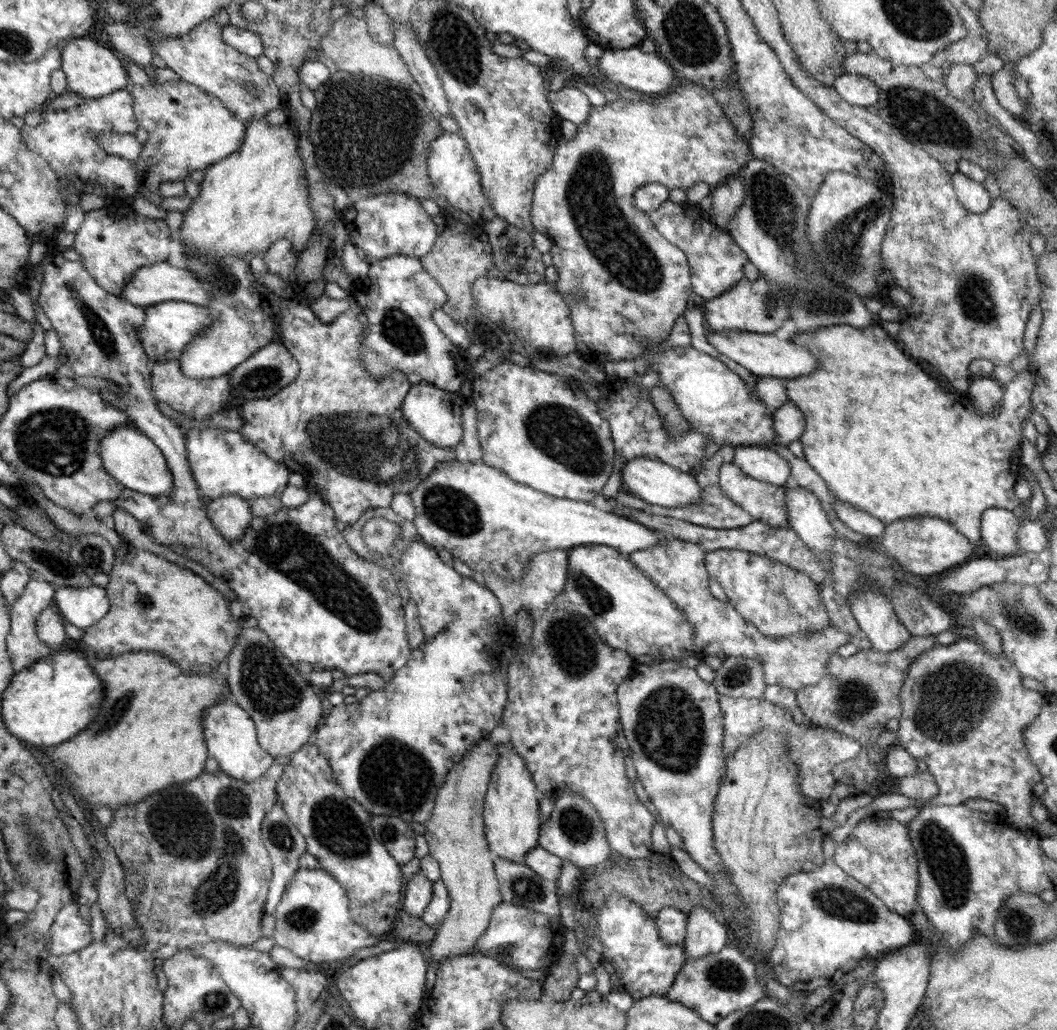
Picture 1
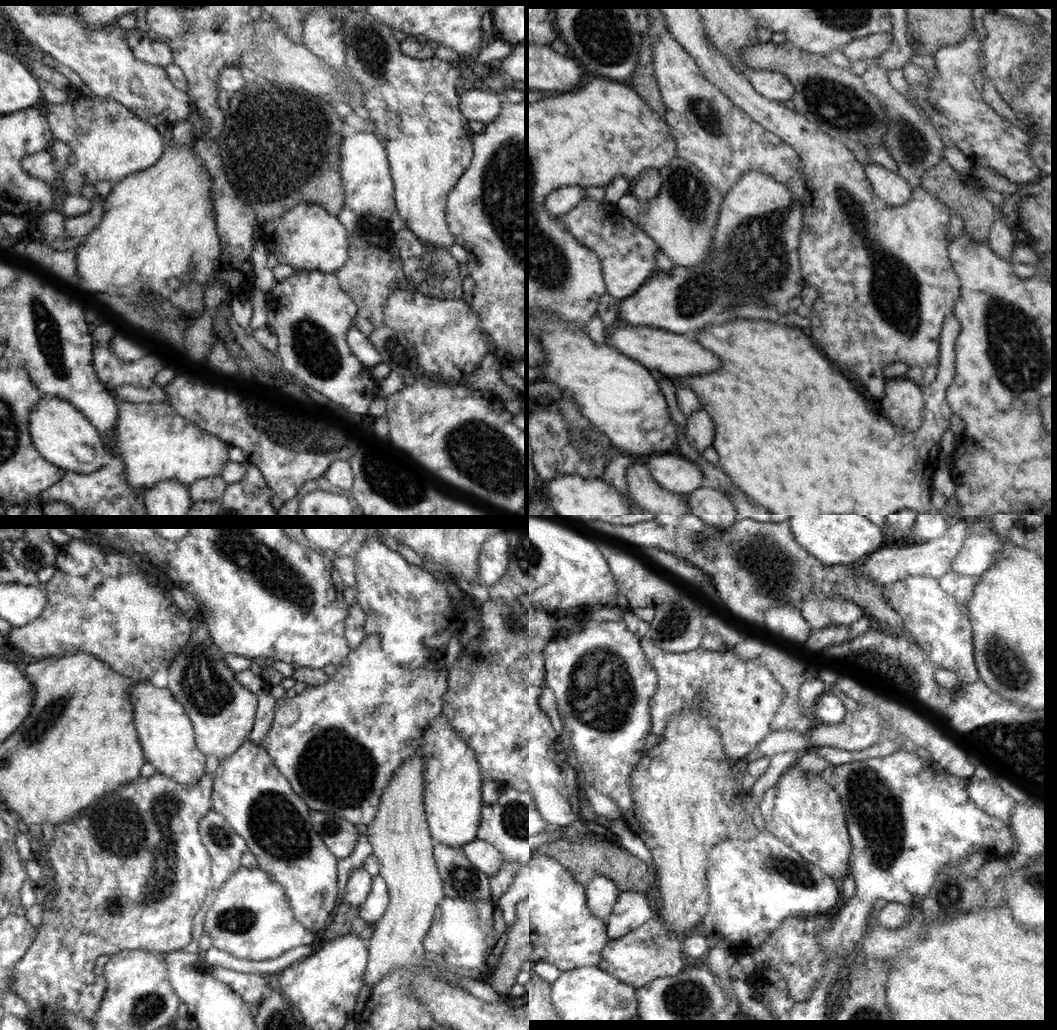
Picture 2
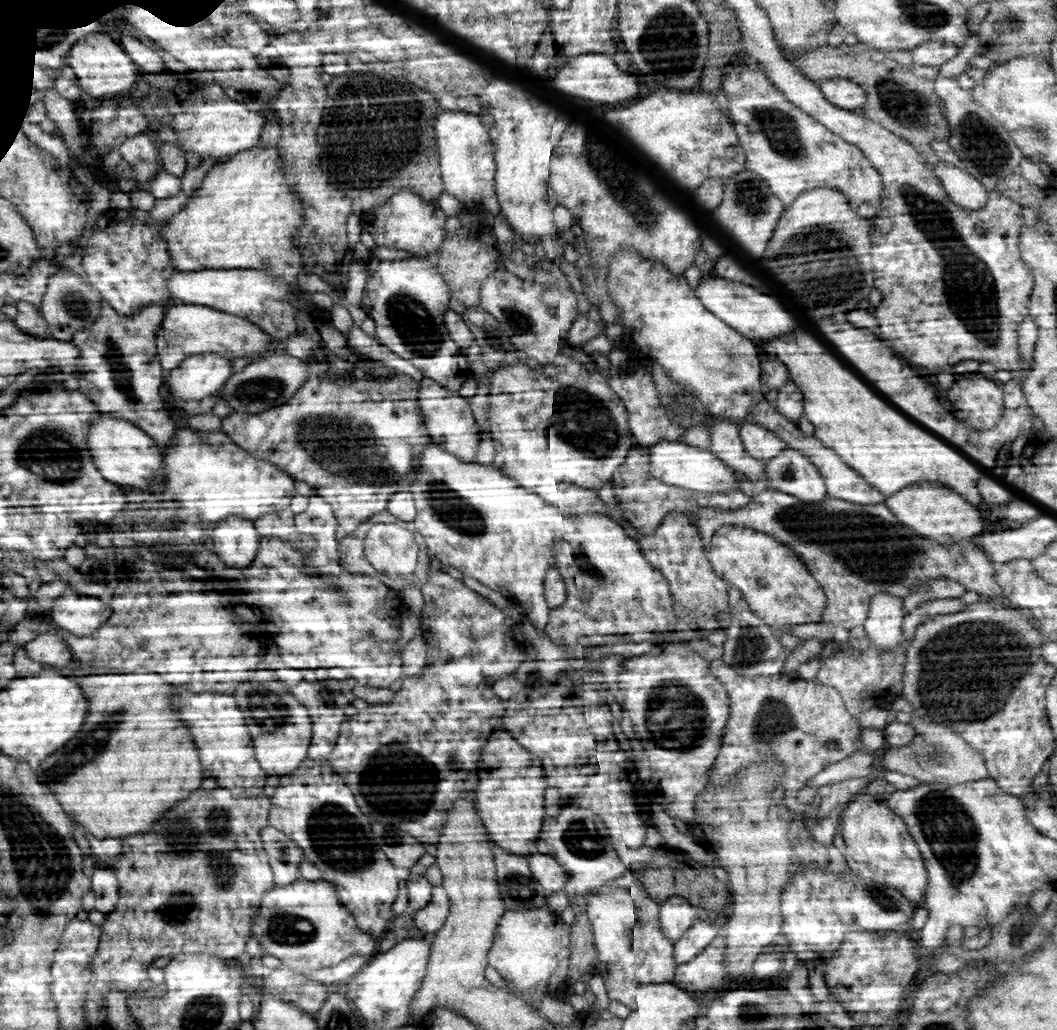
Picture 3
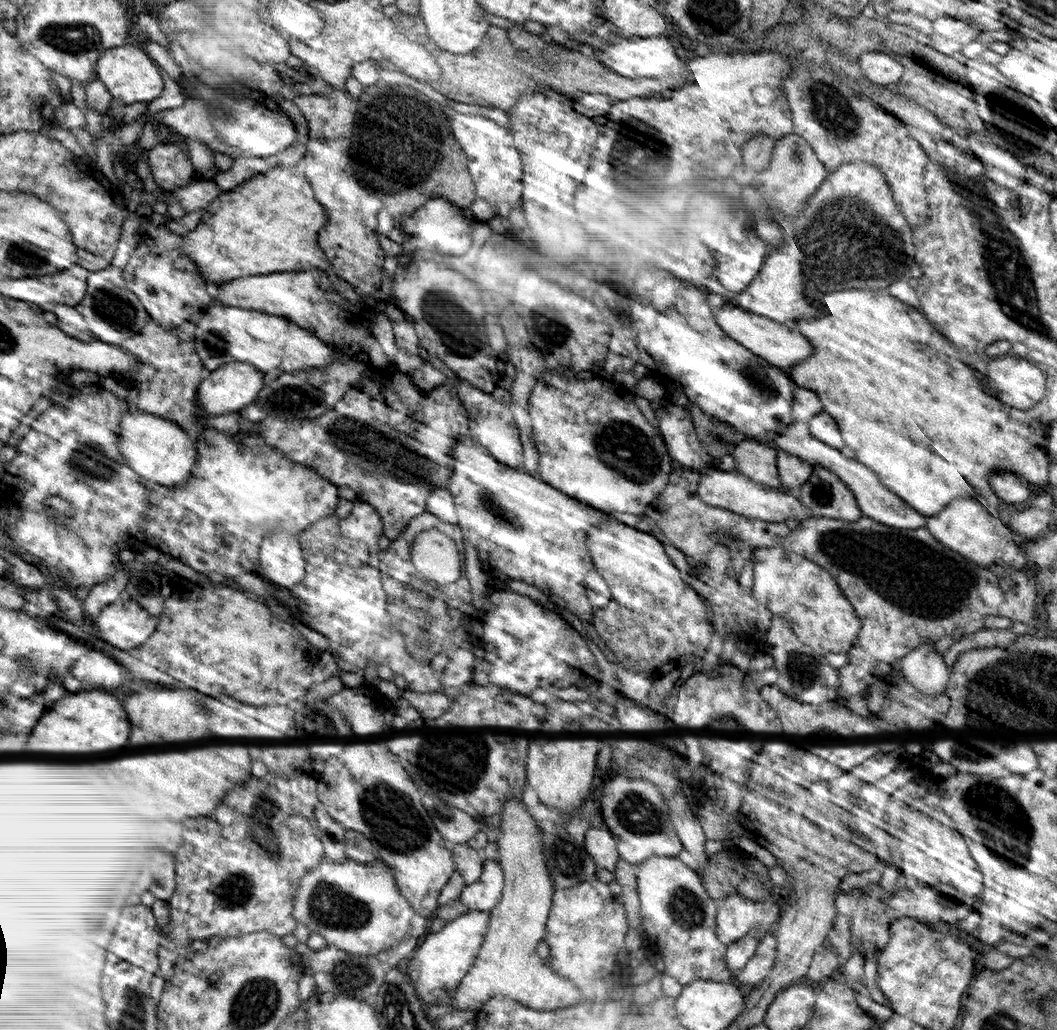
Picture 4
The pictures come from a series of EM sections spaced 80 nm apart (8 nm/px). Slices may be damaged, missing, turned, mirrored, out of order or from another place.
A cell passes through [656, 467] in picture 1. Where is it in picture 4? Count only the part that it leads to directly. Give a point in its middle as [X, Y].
[731, 491]

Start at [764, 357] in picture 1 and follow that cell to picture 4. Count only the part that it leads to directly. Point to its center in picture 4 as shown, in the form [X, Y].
[783, 346]

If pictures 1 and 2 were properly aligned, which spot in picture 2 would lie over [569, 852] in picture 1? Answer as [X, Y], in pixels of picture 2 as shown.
[510, 845]

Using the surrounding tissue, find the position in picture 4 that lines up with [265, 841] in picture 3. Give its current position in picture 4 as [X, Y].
[318, 820]

